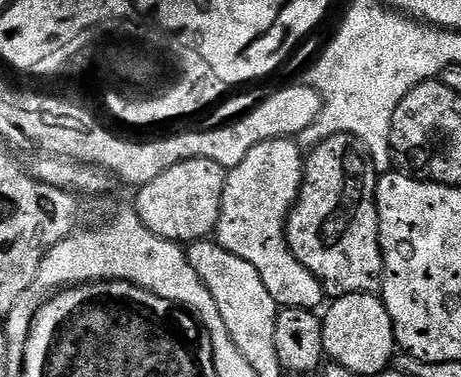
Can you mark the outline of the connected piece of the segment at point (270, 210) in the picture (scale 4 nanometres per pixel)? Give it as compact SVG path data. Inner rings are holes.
M290 137L260 141L260 145L248 149L248 157L227 170L216 241L228 253L255 267L279 308L314 311L323 306L322 298L327 298L328 292L311 271L296 261L286 240L286 218L298 200L305 167L303 148Z

